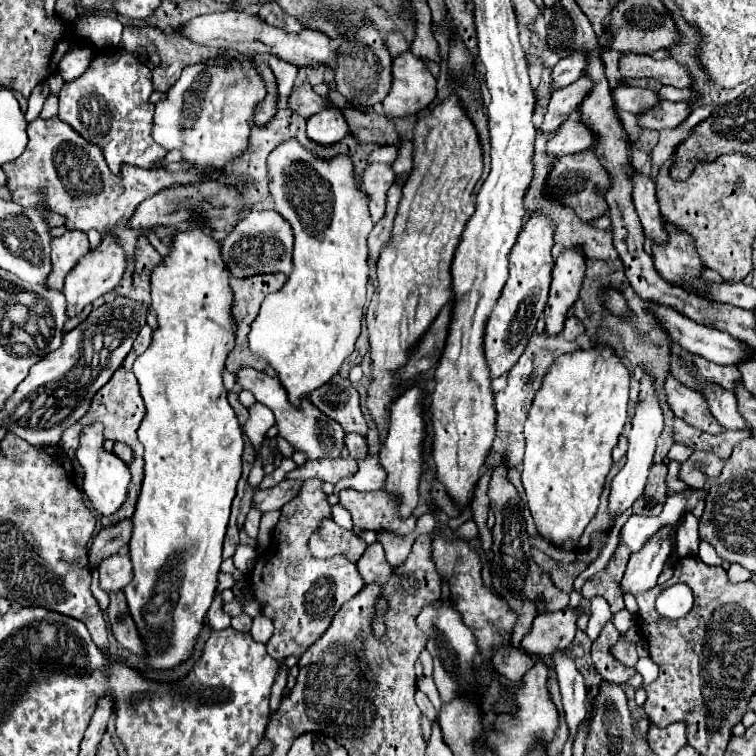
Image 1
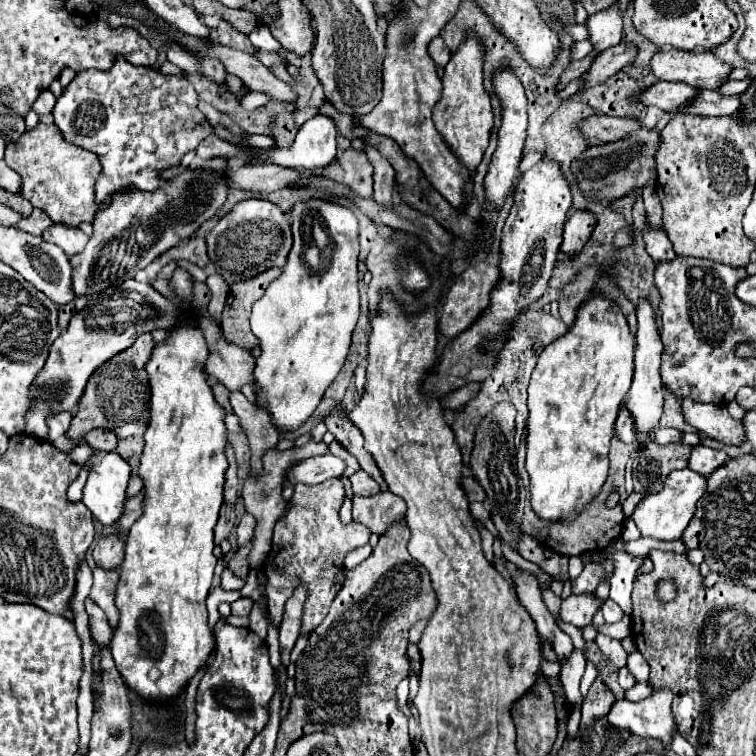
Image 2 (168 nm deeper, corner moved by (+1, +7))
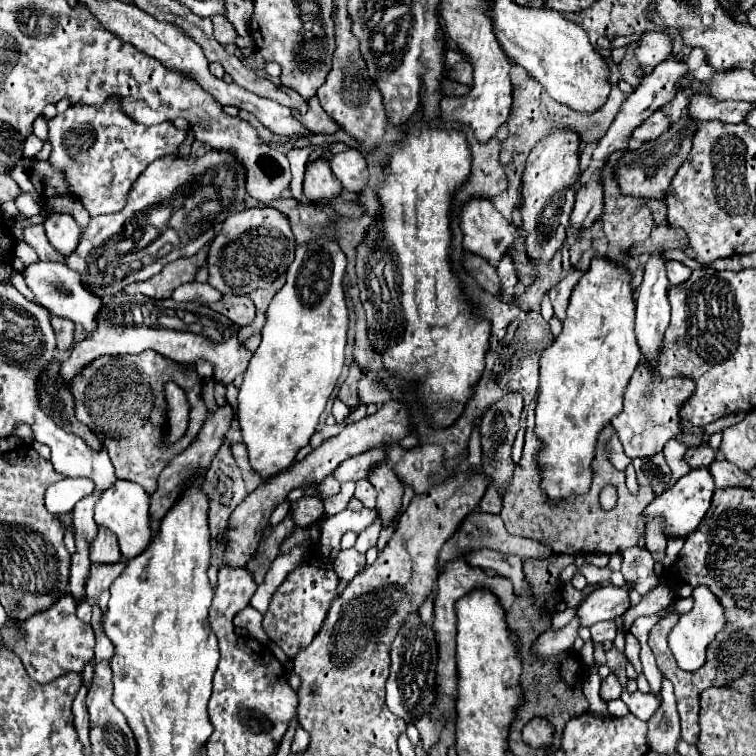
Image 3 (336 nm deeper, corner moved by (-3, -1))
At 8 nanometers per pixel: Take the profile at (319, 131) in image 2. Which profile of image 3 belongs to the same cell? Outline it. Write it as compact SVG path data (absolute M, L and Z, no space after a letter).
M321 159L307 163L303 189L305 189L303 193L305 193L307 203L327 201L327 199L333 199L335 195L341 193L339 179L333 177L331 165L327 161L321 161Z

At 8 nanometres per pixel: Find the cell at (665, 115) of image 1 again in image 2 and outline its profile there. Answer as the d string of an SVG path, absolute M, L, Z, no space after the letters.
M699 91L697 101L693 101L689 107L683 107L681 111L695 115L739 115L741 101L739 95L727 97L719 91Z

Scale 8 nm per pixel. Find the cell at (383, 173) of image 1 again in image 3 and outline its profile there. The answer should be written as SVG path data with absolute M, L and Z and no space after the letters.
M357 149L333 155L331 169L333 169L335 177L343 183L345 191L357 195L367 187L367 181L369 181L367 161Z

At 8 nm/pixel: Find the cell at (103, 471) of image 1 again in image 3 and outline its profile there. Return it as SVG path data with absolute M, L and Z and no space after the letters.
M117 479L115 485L111 485L111 489L105 489L101 493L99 501L95 503L95 521L97 521L97 525L115 533L119 547L121 547L121 555L125 559L131 559L131 557L139 555L151 541L149 495L145 493L145 489L141 485L137 485L133 481Z

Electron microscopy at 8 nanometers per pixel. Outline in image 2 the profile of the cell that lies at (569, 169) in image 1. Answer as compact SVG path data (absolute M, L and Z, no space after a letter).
M643 127L631 133L627 139L589 147L579 159L573 161L571 169L577 177L581 193L587 193L587 197L603 197L603 201L615 201L631 191L641 191L643 187L649 185L655 187L657 183L655 155L659 147L661 147L661 131Z

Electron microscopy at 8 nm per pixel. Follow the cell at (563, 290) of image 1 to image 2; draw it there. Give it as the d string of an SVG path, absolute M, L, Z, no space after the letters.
M573 211L565 223L561 253L573 255L581 251L581 247L589 241L593 227L595 227L595 215L589 211Z

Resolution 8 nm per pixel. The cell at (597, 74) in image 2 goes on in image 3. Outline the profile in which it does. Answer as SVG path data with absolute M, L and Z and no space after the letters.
M663 33L641 35L641 39L637 41L637 49L635 49L635 57L641 67L659 65L669 53L671 53L671 45L669 45L667 35Z

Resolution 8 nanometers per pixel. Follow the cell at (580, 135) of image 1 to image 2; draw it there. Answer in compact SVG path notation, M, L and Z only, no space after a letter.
M593 115L587 121L581 123L583 137L593 145L597 143L611 143L619 141L625 135L637 131L641 127L637 117L603 117L603 115Z

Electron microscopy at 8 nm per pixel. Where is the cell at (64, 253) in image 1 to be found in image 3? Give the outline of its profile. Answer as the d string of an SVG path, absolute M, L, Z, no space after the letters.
M53 213L47 217L45 221L45 233L47 233L47 239L49 243L63 255L63 257L69 257L79 241L81 241L81 227L75 223L75 219L67 213Z

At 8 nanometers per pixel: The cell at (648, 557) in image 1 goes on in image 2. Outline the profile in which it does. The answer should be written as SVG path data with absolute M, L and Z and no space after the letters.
M683 469L683 471L671 471L663 489L659 493L647 495L639 501L639 505L635 507L631 519L637 525L641 537L651 537L651 539L663 539L663 541L673 541L673 539L681 539L681 533L687 529L697 501L701 499L701 495L707 489L707 479L691 469Z

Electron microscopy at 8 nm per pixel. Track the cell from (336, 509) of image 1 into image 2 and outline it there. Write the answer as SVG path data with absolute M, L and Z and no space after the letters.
M391 491L375 493L371 497L352 498L352 519L357 523L367 525L375 535L381 535L391 525L393 517L405 515L405 501Z

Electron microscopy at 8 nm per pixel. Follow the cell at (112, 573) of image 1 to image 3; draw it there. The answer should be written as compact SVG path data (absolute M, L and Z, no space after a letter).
M99 527L97 539L93 541L93 549L91 549L91 563L119 563L121 561L121 553L119 553L119 543L115 541L115 535L103 527Z

